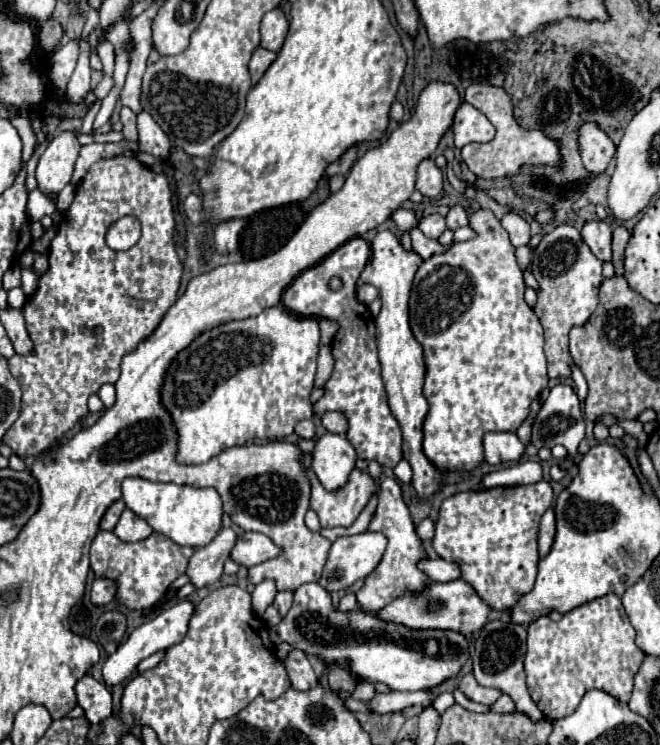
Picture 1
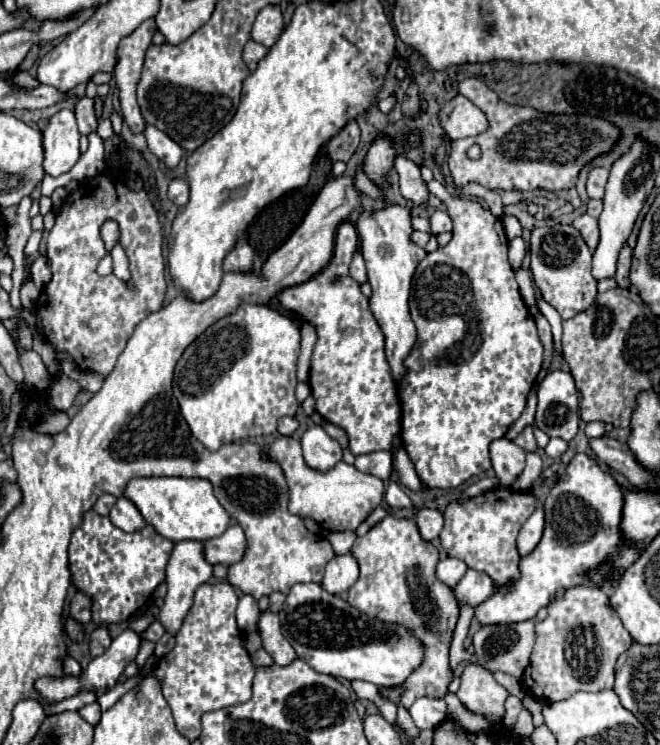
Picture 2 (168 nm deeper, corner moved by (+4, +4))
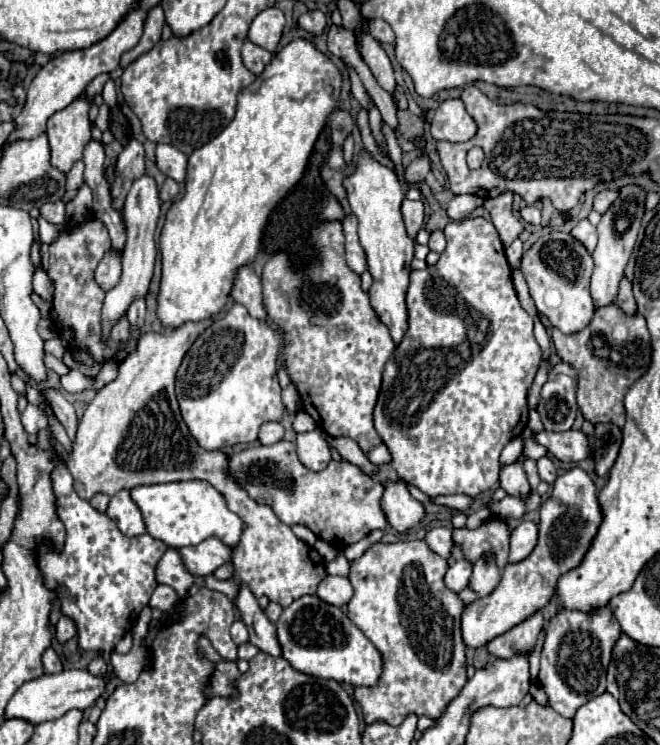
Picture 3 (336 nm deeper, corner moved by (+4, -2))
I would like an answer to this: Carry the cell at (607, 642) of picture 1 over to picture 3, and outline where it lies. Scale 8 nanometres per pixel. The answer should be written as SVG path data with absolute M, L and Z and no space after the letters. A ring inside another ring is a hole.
M610 607L598 609L596 613L568 611L560 609L546 629L546 641L542 649L538 681L544 683L548 703L562 717L572 719L576 709L580 709L590 699L606 691L606 669L610 663L610 653L620 637L622 629L612 615Z

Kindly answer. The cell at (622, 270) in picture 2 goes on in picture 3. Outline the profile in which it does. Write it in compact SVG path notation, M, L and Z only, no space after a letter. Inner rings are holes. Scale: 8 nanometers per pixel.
M622 279L620 283L620 291L618 291L618 299L616 299L616 305L620 305L620 309L624 309L626 315L636 315L636 301L634 301L634 295L632 295L632 285L628 279Z

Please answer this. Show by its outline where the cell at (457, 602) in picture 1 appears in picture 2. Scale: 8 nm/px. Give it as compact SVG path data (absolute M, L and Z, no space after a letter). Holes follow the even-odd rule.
M468 569L452 591L454 591L460 607L464 607L464 605L478 607L480 603L484 603L484 599L488 599L496 591L496 585L492 583L492 579L486 573Z

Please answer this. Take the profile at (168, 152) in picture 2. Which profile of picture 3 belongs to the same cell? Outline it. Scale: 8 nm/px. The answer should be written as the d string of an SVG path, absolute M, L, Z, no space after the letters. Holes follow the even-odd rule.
M160 143L156 147L156 163L160 167L160 171L166 175L166 177L172 177L174 181L182 183L184 181L184 175L186 175L186 155L182 151L178 151L176 147L172 145L164 145Z

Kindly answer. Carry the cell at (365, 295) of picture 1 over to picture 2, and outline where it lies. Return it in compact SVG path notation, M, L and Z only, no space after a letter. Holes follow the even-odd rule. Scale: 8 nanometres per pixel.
M356 251L356 255L354 255L354 259L352 259L352 265L350 265L350 277L356 281L356 283L366 283L366 265L364 265L364 259L362 259L362 255Z

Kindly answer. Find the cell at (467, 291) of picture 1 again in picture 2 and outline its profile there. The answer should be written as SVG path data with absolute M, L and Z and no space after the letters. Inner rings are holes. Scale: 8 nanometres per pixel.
M432 179L428 183L428 191L434 193L438 199L442 199L442 203L446 205L448 209L448 215L452 217L454 221L454 229L452 229L452 239L448 245L428 253L416 267L416 273L414 273L414 279L412 279L412 291L410 291L410 315L412 315L412 321L416 325L416 331L418 331L418 341L412 349L412 353L408 355L408 359L404 361L406 367L408 367L408 373L402 381L402 385L398 387L398 399L400 399L400 405L402 405L402 441L404 441L404 447L414 463L414 469L418 473L418 477L422 479L422 483L426 483L428 487L440 487L440 489L454 489L458 485L462 485L464 481L468 481L470 477L474 475L482 475L484 471L490 469L490 455L488 455L488 445L490 441L494 439L500 439L504 437L504 433L508 431L510 423L514 423L524 405L526 405L526 397L528 397L528 391L532 389L534 381L536 381L536 375L540 371L540 365L542 365L542 343L538 339L538 333L536 333L536 323L534 323L534 317L530 315L520 291L518 291L518 283L514 279L514 271L508 263L508 239L506 239L506 233L504 233L504 227L500 223L498 217L494 217L490 213L490 209L484 209L480 203L476 201L466 201L466 199L460 199L460 197L452 197L446 187L442 183L438 183L436 179Z

